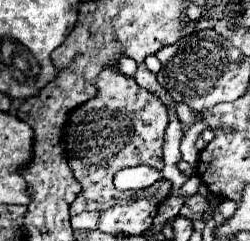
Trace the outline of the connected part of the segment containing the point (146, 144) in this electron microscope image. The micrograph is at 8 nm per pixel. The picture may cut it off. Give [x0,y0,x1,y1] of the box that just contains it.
[65,67,169,215]

